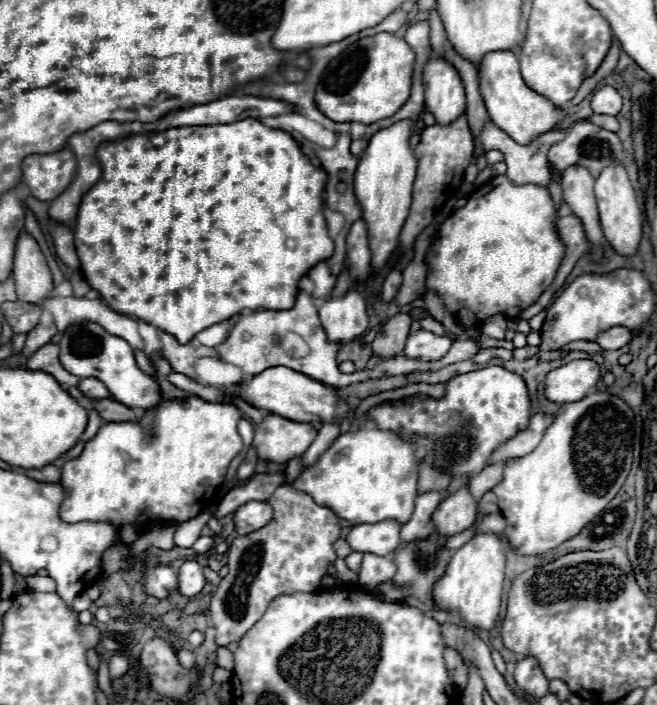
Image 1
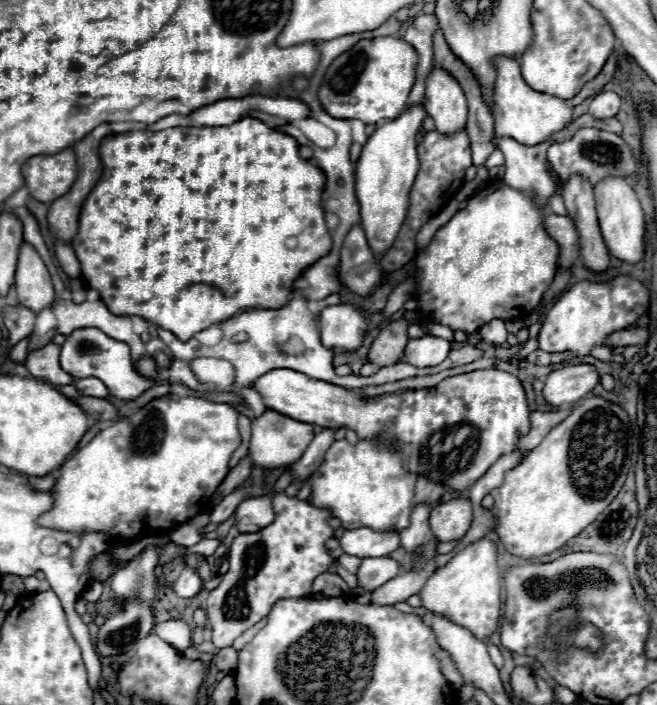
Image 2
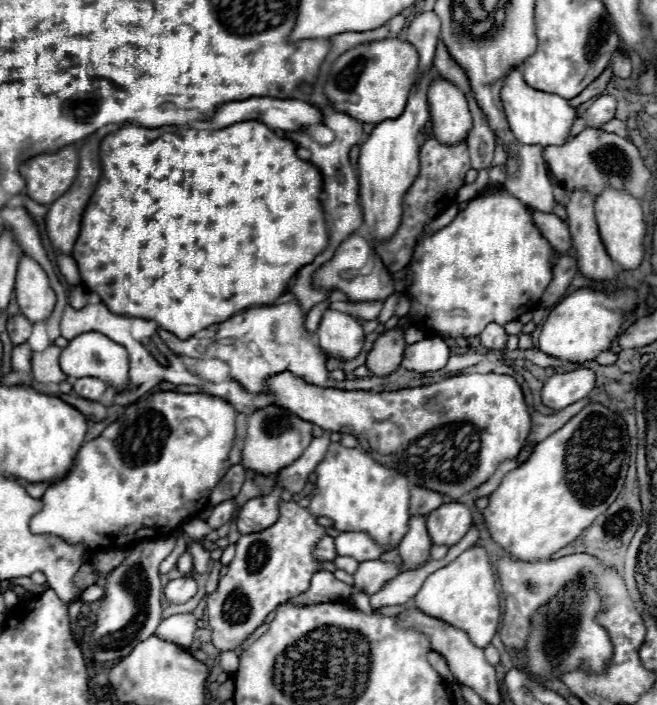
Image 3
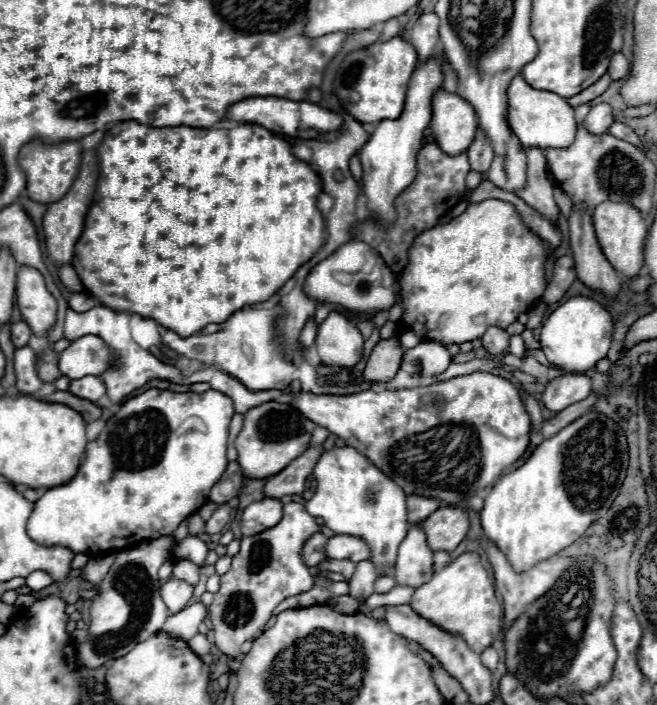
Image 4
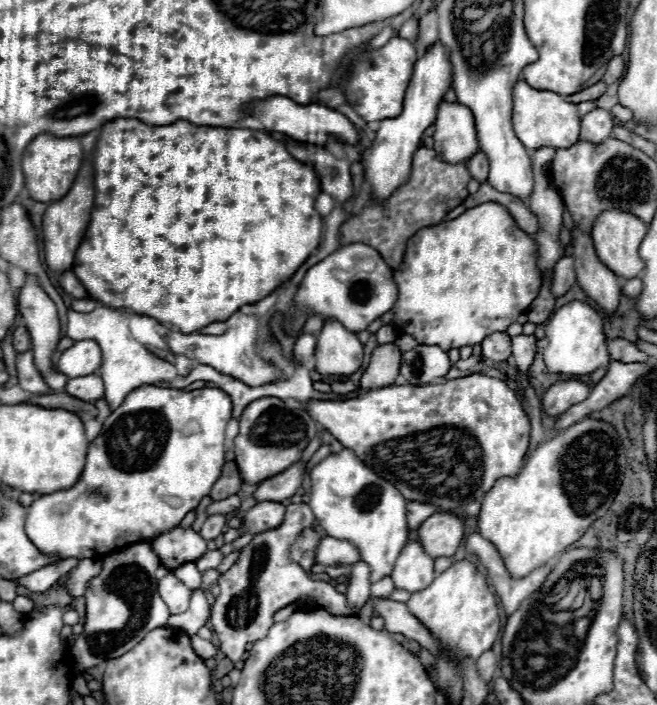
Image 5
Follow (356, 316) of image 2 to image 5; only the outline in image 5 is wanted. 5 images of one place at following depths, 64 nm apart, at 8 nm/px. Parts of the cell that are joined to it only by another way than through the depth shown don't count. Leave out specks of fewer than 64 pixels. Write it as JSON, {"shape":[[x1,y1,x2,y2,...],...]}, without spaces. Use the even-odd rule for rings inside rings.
{"shape":[[336,320,326,322,316,342,316,370,322,376,350,376,360,364,362,344,358,336]]}

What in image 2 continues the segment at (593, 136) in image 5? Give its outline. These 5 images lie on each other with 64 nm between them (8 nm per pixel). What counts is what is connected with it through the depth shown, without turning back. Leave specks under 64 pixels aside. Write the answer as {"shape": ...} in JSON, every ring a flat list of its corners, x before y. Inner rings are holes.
{"shape":[[602,90,592,98,590,114,594,118,614,118,620,110,620,96,610,90]]}

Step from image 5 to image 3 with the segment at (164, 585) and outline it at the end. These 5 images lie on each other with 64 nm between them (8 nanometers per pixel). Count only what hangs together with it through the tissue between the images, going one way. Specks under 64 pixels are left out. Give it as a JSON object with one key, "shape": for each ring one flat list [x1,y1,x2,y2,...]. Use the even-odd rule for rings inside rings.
{"shape":[[182,576,178,580,170,580,164,588,164,596,168,598,170,604,184,604,196,594,198,586,192,576]]}

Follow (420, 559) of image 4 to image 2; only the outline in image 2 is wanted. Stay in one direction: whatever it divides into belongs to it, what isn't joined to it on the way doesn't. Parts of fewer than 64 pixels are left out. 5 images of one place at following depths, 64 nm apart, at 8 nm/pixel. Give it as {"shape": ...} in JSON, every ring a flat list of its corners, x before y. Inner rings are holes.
{"shape":[[416,504,414,510,412,510,412,518,410,518,410,526,404,528,400,532,400,542,402,542,402,548,406,552,412,552,418,550,420,546,428,544,434,536,432,536,432,530,430,530,430,512,432,512,432,504]]}

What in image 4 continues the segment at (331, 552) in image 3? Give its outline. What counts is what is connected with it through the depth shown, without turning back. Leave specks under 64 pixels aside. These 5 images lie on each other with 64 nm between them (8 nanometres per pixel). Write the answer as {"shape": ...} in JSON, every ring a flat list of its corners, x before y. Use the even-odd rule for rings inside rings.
{"shape":[[314,534,314,538,308,538,308,542,304,544,304,552,302,552,306,566,312,568,326,560,326,542,328,542,328,536,324,534]]}

